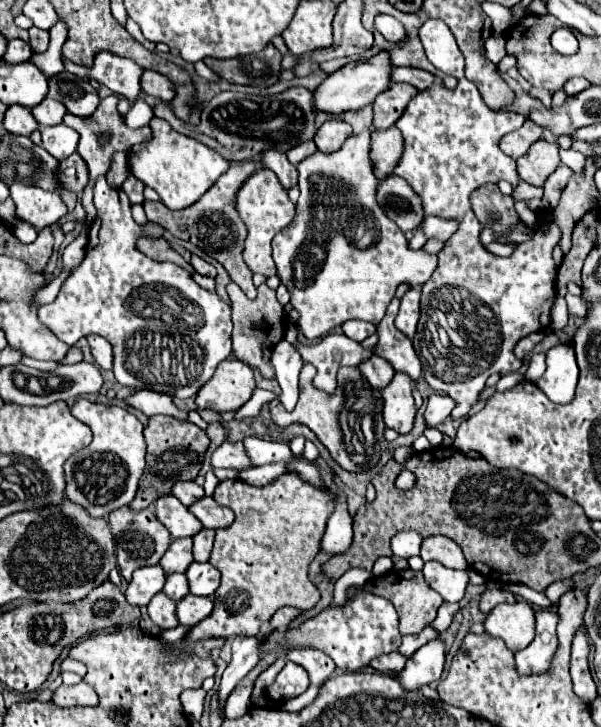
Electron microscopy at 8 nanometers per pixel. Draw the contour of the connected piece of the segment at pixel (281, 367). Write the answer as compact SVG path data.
M285 339L273 349L271 355L271 363L275 367L277 373L277 381L281 385L281 403L285 405L287 411L291 411L297 403L297 381L299 381L299 373L303 367L303 361L299 357L299 353L295 351L293 345L289 345Z

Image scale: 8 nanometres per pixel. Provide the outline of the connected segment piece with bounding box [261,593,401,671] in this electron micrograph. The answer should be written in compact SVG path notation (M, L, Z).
M359 593L353 601L347 601L345 607L331 607L325 609L315 619L305 621L299 629L293 631L275 631L267 637L267 641L261 647L261 655L267 651L273 651L273 647L317 647L323 653L327 653L335 665L343 671L359 671L361 667L367 667L371 659L391 653L401 645L401 633L399 633L399 617L393 607L383 597Z

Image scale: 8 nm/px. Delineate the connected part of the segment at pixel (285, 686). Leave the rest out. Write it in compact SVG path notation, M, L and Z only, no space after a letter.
M287 663L275 677L275 681L267 687L265 695L273 701L287 701L305 693L307 687L309 687L307 671L303 667L297 667L295 663Z

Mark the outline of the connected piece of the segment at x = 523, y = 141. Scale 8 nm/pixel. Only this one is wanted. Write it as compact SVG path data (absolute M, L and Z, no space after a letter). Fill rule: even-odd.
M525 121L525 125L513 133L509 133L507 137L501 137L499 147L505 155L509 155L511 159L519 159L521 155L525 155L525 151L543 137L541 127L537 127L531 121Z

